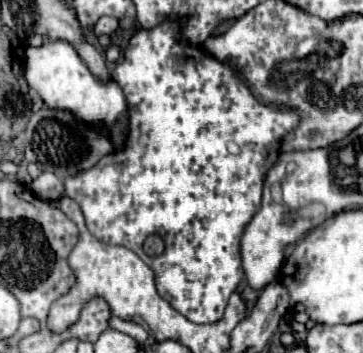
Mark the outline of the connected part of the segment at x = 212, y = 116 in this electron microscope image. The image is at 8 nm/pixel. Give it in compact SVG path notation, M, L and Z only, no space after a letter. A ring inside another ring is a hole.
M169 20L169 22L161 22L149 30L145 28L137 28L131 34L129 46L127 46L127 56L123 56L111 76L123 90L125 98L127 98L127 106L129 106L129 138L125 142L125 148L119 150L117 154L105 156L103 160L99 160L99 164L87 172L83 172L83 176L65 180L65 196L73 198L85 216L85 224L89 228L89 232L99 238L105 244L119 244L125 246L129 250L133 250L155 274L163 274L163 276L155 276L157 280L157 290L159 294L177 310L181 312L185 318L189 318L191 322L199 322L199 324L207 324L207 322L219 322L223 318L223 312L227 308L229 297L235 288L239 286L241 278L243 278L243 268L241 268L241 236L245 226L249 224L249 220L253 218L253 214L259 210L261 206L261 192L263 192L263 180L265 174L275 166L275 162L279 160L281 154L281 140L285 134L289 134L291 130L295 130L301 122L301 116L295 110L279 110L267 104L261 104L247 88L247 84L237 76L237 72L219 62L217 58L213 58L209 52L205 52L201 46L193 46L189 42L185 42L181 38L181 24L177 20ZM149 234L159 234L165 238L167 248L161 256L147 256L143 252L143 242Z

